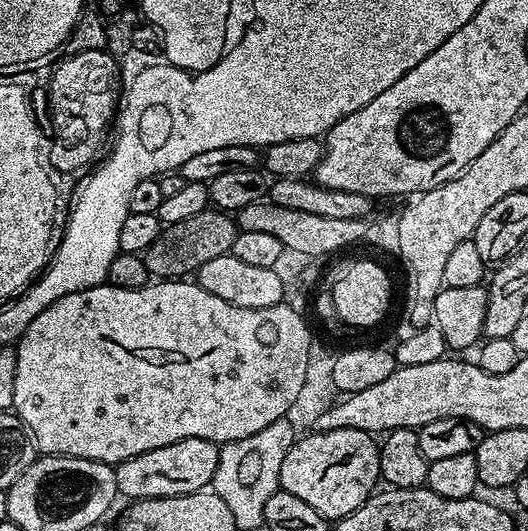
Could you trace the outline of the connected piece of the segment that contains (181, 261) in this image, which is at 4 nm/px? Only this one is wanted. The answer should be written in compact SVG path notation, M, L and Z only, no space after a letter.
M208 208L184 221L166 225L157 241L143 254L148 275L153 278L174 279L193 274L210 259L228 255L237 232L238 224L234 217L216 208Z

